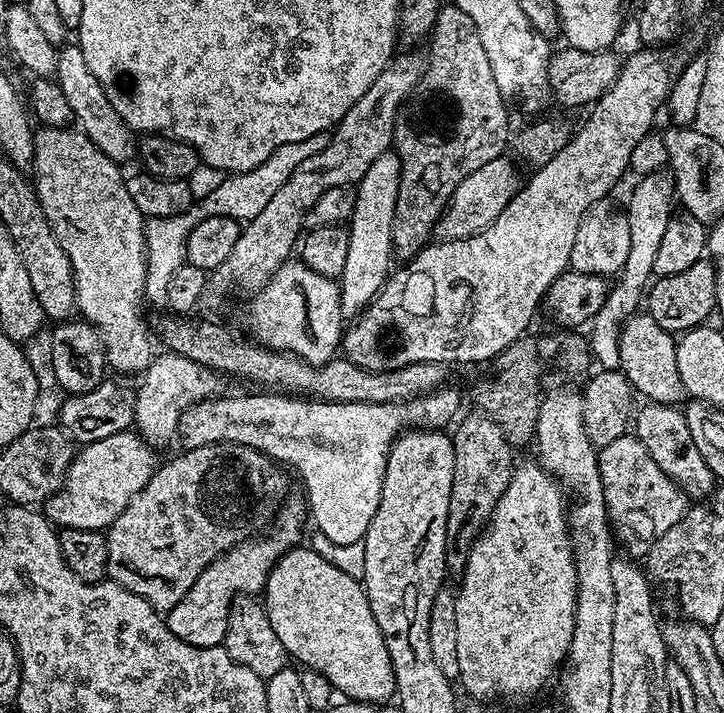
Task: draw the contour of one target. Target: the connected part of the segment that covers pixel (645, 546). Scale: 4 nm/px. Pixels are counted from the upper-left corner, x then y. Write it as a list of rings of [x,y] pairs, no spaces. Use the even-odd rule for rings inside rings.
[[[625,434],[622,438],[614,438],[614,442],[610,442],[610,446],[599,449],[598,466],[600,467],[600,477],[602,478],[602,486],[604,487],[604,497],[606,498],[606,506],[608,507],[608,519],[611,523],[612,530],[617,541],[620,540],[624,544],[628,544],[627,555],[632,558],[647,557],[648,551],[658,542],[658,538],[662,534],[666,534],[666,530],[670,530],[670,526],[678,526],[678,522],[682,522],[682,518],[688,513],[690,507],[690,497],[683,488],[679,488],[670,477],[662,470],[662,466],[658,466],[658,462],[654,462],[654,458],[650,458],[650,450],[646,450],[646,446],[642,446],[642,442],[634,434]]]

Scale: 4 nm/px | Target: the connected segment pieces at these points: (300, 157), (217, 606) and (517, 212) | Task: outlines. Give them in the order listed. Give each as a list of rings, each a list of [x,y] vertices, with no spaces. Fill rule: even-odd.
[[[312,136],[309,140],[294,142],[274,150],[266,162],[249,172],[237,172],[225,175],[224,181],[217,188],[212,188],[204,197],[197,199],[192,207],[187,208],[182,214],[171,216],[170,218],[151,218],[144,225],[144,237],[146,238],[146,250],[148,251],[148,261],[146,262],[146,286],[144,292],[147,301],[152,305],[167,305],[168,287],[170,278],[188,259],[186,254],[186,242],[190,238],[190,230],[198,226],[206,218],[215,216],[229,216],[241,222],[253,220],[258,214],[262,214],[263,208],[270,203],[270,198],[278,194],[280,187],[310,158],[310,154],[318,154],[328,145],[328,136]]]
[[[289,499],[279,513],[278,523],[267,533],[268,540],[243,540],[235,548],[222,553],[213,564],[206,566],[206,570],[198,574],[198,582],[190,586],[186,598],[182,598],[178,606],[166,613],[169,630],[178,638],[182,638],[182,642],[190,642],[190,646],[215,648],[223,645],[224,636],[228,633],[228,616],[232,613],[232,601],[237,596],[256,596],[263,593],[273,566],[289,548],[297,547],[301,543],[300,531],[304,528],[304,516],[306,520],[305,501]]]
[[[640,50],[644,52],[636,52],[629,60],[625,59],[620,66],[620,73],[616,81],[610,86],[610,90],[606,90],[606,94],[602,94],[602,98],[598,98],[595,104],[591,105],[588,121],[579,129],[573,131],[572,139],[566,142],[566,146],[562,146],[562,150],[558,150],[558,154],[554,154],[554,158],[550,158],[550,162],[543,164],[541,168],[535,169],[531,174],[532,177],[523,181],[522,187],[517,192],[515,198],[506,206],[506,210],[502,210],[502,214],[498,214],[498,218],[494,218],[494,222],[490,222],[490,226],[486,226],[478,234],[467,236],[461,240],[440,240],[439,242],[429,243],[420,249],[411,260],[407,261],[404,268],[397,267],[395,271],[388,277],[388,281],[382,286],[380,293],[371,300],[366,306],[366,310],[360,313],[347,325],[346,331],[342,337],[342,352],[350,362],[354,362],[358,366],[362,366],[366,370],[374,370],[375,372],[389,372],[390,370],[398,370],[402,366],[410,366],[418,362],[426,362],[427,364],[444,364],[448,360],[461,360],[464,364],[480,364],[483,360],[488,362],[495,361],[500,352],[506,350],[512,343],[520,339],[527,333],[528,327],[532,324],[532,319],[536,316],[536,307],[541,307],[542,301],[547,297],[548,288],[554,282],[554,278],[558,278],[570,268],[570,250],[574,250],[574,237],[578,234],[578,226],[582,222],[582,218],[590,210],[592,204],[596,204],[609,195],[608,192],[620,179],[623,178],[624,172],[629,171],[628,163],[630,162],[630,153],[634,151],[634,146],[638,146],[638,142],[642,137],[649,135],[652,123],[656,120],[656,111],[665,107],[668,94],[672,88],[674,79],[674,69],[668,65],[668,60],[664,56],[659,56],[656,50]]]

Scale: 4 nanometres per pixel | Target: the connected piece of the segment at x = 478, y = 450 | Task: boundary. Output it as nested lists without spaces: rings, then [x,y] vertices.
[[[485,414],[468,416],[456,432],[451,433],[454,446],[454,482],[450,486],[450,510],[446,518],[446,568],[449,573],[463,573],[472,543],[476,541],[488,519],[494,514],[494,506],[510,486],[514,471],[513,444],[500,429],[498,422]]]

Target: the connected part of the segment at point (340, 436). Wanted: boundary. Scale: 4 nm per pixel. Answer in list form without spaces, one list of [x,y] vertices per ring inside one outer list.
[[[449,386],[443,387],[425,398],[413,398],[394,403],[334,403],[282,392],[248,394],[246,396],[208,397],[192,404],[179,419],[177,435],[185,449],[201,448],[210,444],[250,445],[266,453],[273,461],[294,466],[306,484],[306,502],[318,526],[317,531],[332,542],[343,545],[361,543],[374,510],[382,498],[382,482],[386,474],[386,462],[392,443],[403,431],[425,427],[436,430],[445,427],[460,406],[460,396]]]

